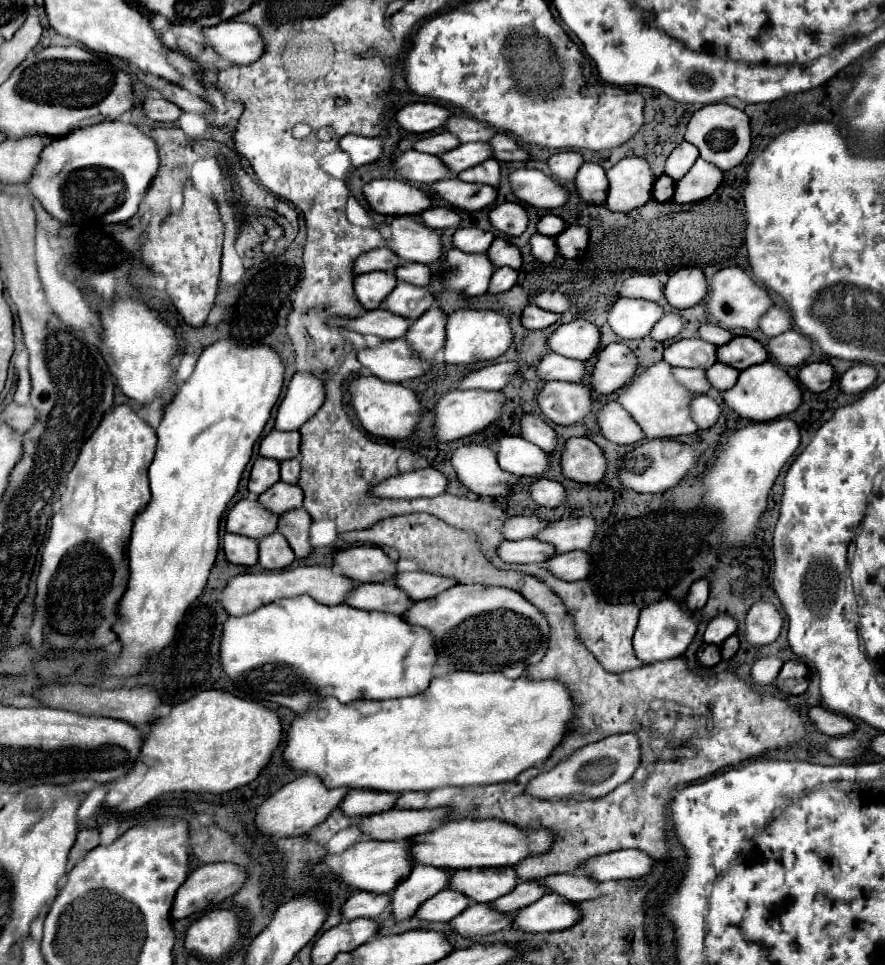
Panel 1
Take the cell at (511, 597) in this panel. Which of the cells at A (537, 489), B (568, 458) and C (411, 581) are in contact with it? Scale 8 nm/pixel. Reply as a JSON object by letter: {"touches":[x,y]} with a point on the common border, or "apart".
{"A":"apart","B":"apart","C":{"touches":[434,595]}}

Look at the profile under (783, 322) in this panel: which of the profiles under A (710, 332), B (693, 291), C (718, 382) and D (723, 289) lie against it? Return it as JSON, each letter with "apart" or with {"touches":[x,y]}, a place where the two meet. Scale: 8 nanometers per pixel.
{"A":"apart","B":"apart","C":"apart","D":{"touches":[763,314]}}

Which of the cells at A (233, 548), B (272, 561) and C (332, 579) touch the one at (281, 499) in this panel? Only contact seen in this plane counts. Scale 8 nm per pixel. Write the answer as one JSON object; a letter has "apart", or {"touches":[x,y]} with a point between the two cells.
{"A":"apart","B":"apart","C":"apart"}

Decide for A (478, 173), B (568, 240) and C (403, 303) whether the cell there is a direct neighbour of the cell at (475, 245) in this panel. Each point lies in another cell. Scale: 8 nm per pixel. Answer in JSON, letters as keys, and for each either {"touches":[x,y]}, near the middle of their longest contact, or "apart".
{"A":"apart","B":"apart","C":"apart"}

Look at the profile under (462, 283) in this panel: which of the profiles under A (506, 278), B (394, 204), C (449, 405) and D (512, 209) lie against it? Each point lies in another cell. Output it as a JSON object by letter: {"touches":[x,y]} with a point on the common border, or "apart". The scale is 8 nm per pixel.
{"A":{"touches":[489,280]},"B":"apart","C":"apart","D":"apart"}

